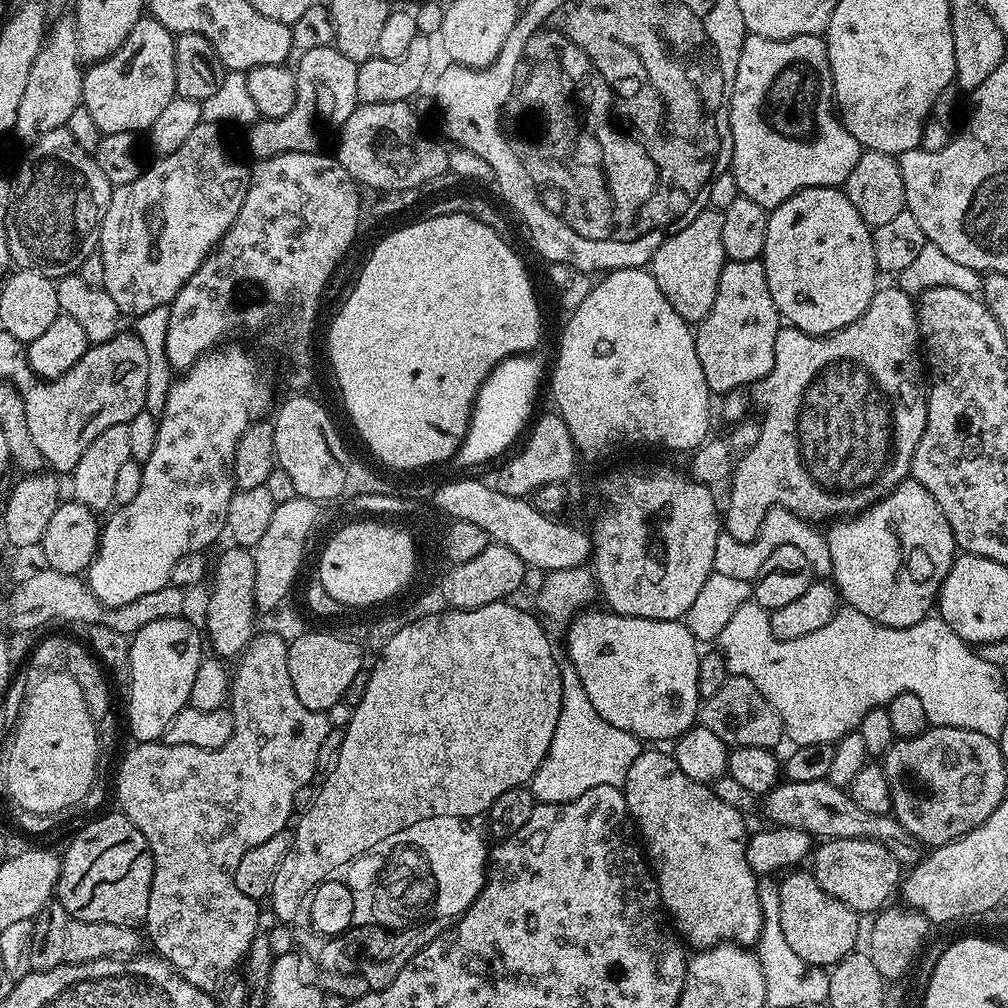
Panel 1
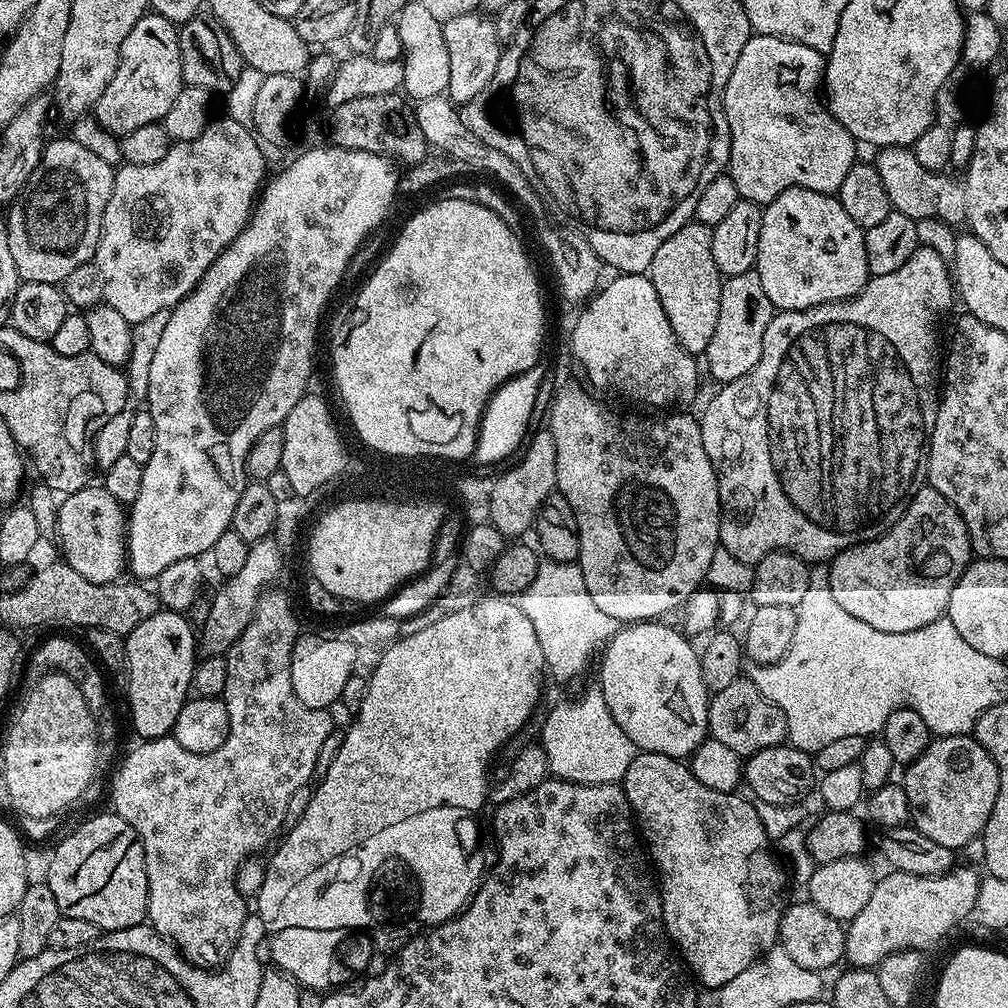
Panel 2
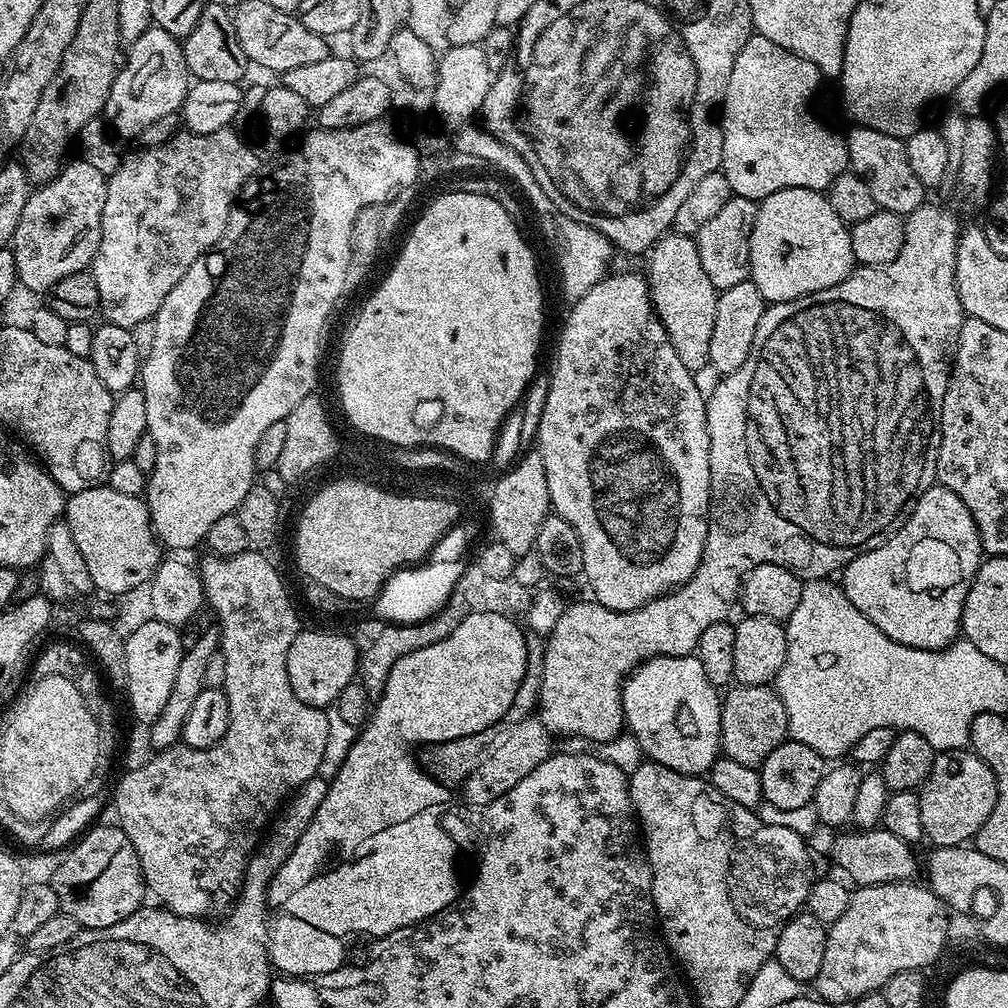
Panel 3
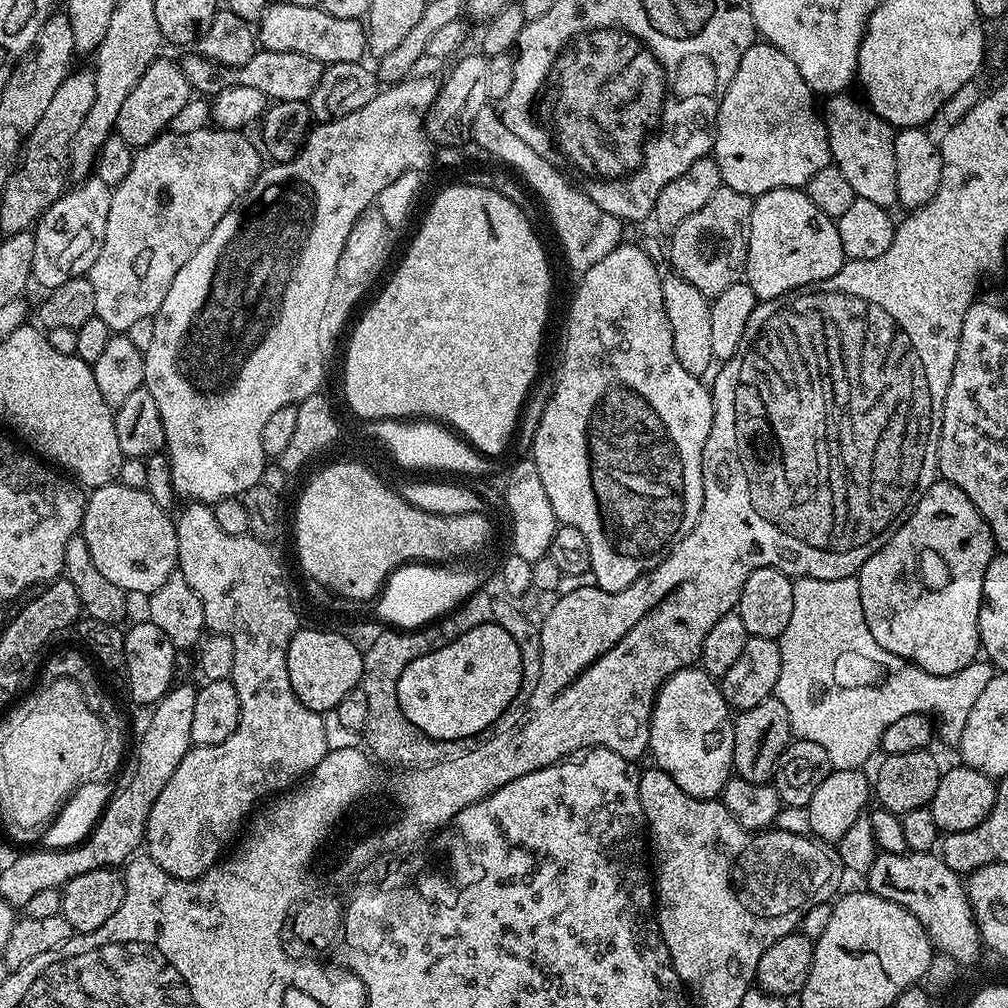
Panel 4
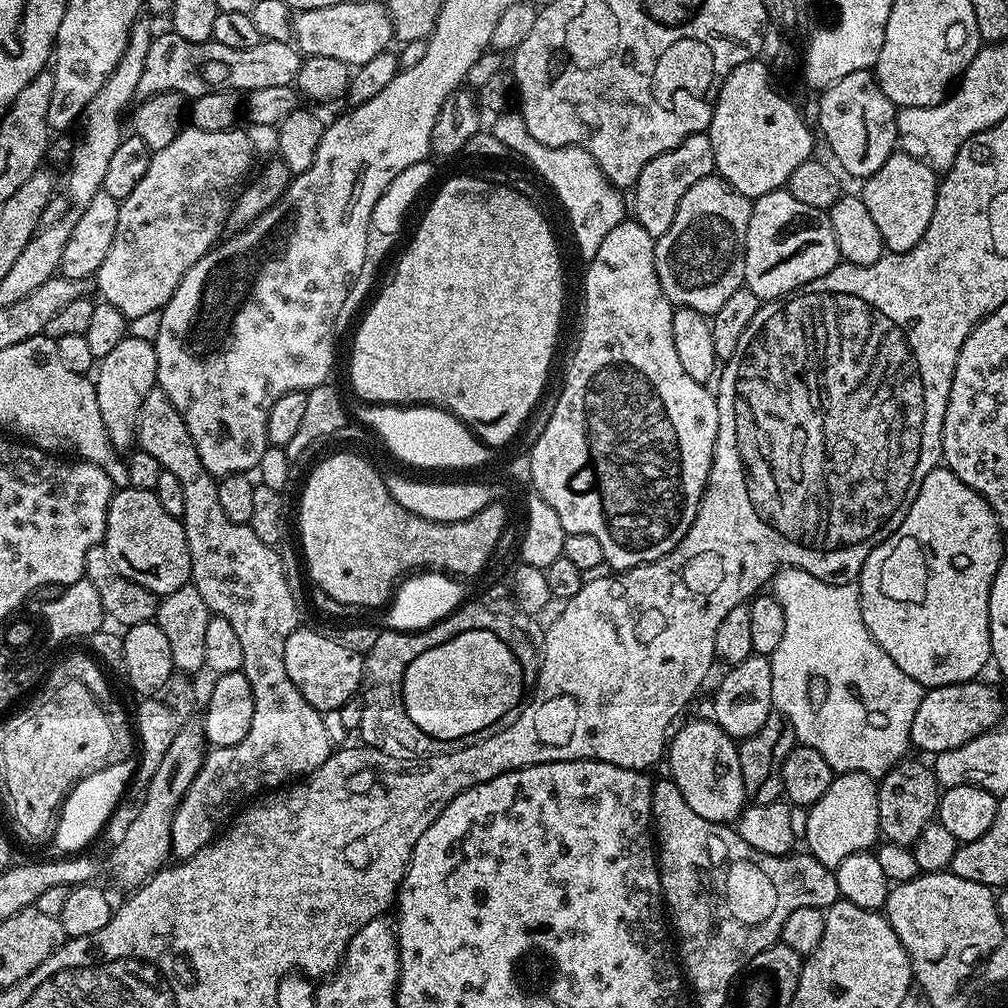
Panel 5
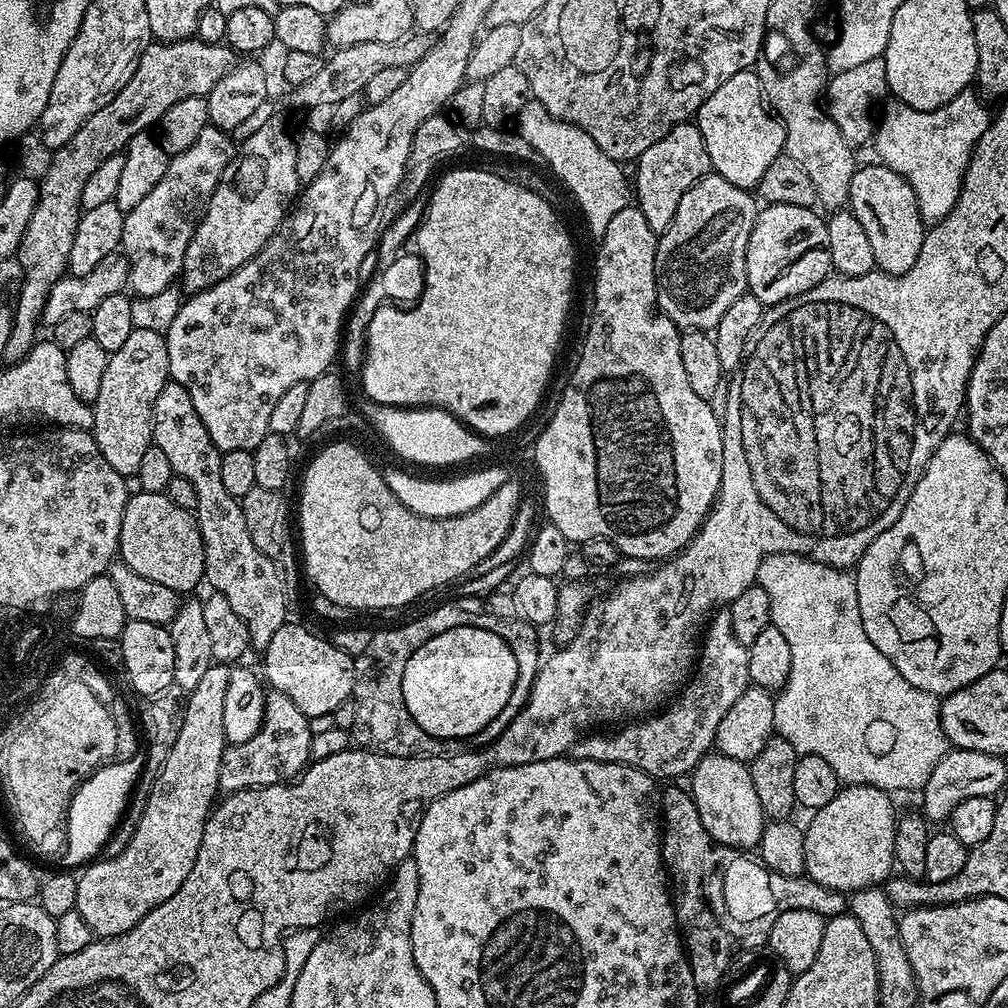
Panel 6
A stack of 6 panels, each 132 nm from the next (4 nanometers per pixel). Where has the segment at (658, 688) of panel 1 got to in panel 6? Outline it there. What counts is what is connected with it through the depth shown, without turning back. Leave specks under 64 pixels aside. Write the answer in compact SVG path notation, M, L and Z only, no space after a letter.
M713 750L692 769L691 780L690 795L696 802L702 826L706 826L706 834L730 848L755 849L762 838L766 817L758 802L758 793L754 791L751 767L745 761L726 758L721 752Z

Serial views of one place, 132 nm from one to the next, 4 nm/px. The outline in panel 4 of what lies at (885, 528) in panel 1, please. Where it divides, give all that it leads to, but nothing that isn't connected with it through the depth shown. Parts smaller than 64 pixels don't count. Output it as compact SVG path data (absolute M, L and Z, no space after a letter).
M943 478L937 479L936 483L931 484L926 490L926 494L922 494L918 506L914 506L910 518L894 534L894 538L890 538L890 542L886 542L886 546L882 546L882 550L874 553L862 565L858 573L862 610L866 614L866 626L870 626L870 634L874 634L874 638L878 641L878 646L882 646L882 650L890 650L890 654L894 654L898 658L908 661L910 664L916 664L919 668L926 670L930 674L938 674L939 676L958 674L958 670L970 666L977 659L978 653L981 651L980 603L984 600L986 566L990 566L992 557L997 555L997 552L996 539L992 537L992 531L986 522L986 518L982 518L982 514L974 506L974 502L970 502L968 495L962 490L958 490L958 486L954 486L949 480Z

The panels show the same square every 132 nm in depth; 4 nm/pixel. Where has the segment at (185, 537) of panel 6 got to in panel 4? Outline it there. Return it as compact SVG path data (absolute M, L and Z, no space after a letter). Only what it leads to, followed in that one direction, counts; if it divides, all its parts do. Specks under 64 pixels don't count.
M117 482L91 489L84 501L82 535L90 550L90 558L94 558L94 566L98 566L98 574L114 582L114 586L123 588L125 593L150 594L158 590L158 586L162 586L162 582L166 582L172 572L177 571L178 534L175 519L169 509L158 506L158 502L154 502L154 498L150 498L150 494L143 488L122 486Z

